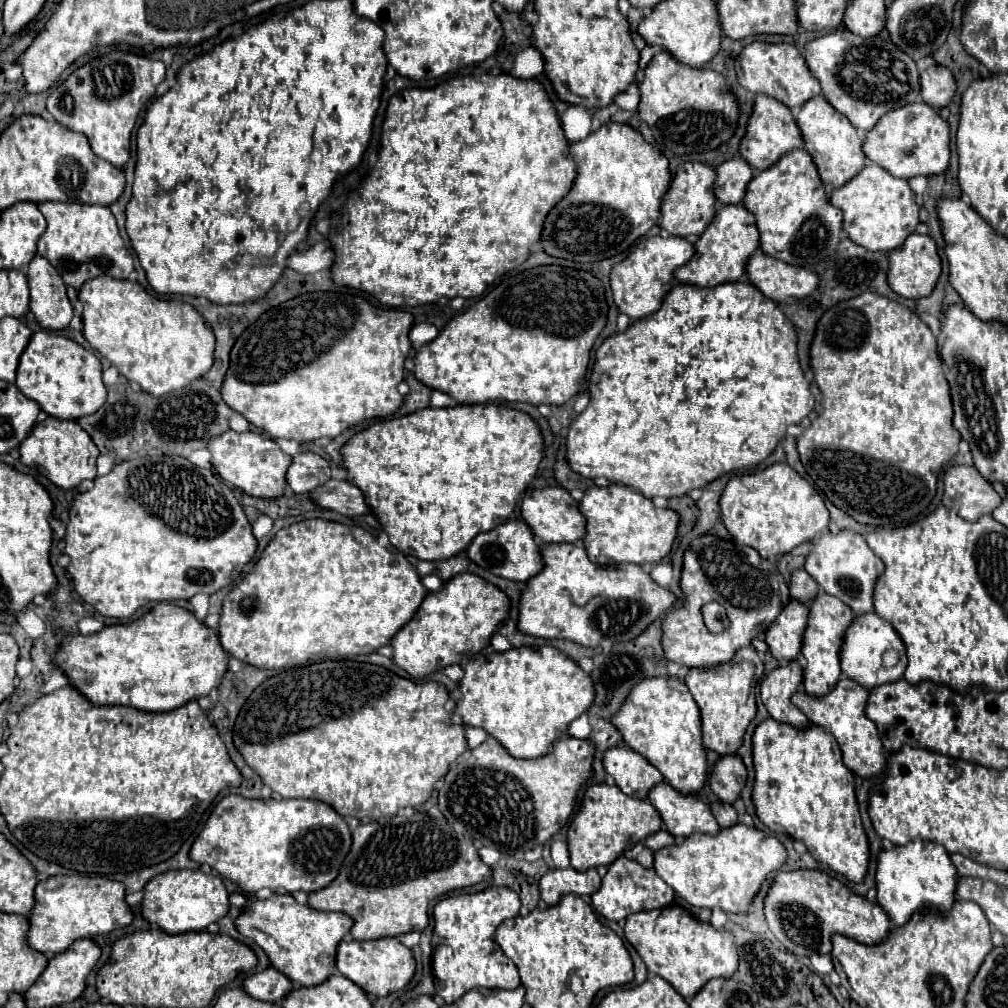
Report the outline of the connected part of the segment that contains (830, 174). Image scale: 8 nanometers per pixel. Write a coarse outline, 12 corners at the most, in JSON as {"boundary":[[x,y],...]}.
{"boundary":[[823,101],[795,115],[825,189],[865,163],[863,133]]}

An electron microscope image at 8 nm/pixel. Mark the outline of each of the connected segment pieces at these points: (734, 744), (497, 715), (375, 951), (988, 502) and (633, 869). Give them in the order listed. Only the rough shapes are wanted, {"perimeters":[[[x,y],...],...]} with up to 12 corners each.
{"perimeters":[[[753,647],[685,675],[703,745],[735,753],[755,717]],[[551,645],[463,665],[455,713],[515,759],[547,753],[595,695]],[[395,937],[341,941],[335,967],[371,997],[403,989],[415,959]],[[949,465],[943,505],[975,521],[1001,497],[975,467]],[[619,857],[591,905],[605,919],[673,905],[653,869]]]}

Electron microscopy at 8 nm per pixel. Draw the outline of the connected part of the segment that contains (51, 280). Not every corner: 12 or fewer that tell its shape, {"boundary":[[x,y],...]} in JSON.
{"boundary":[[47,259],[27,265],[29,311],[49,331],[73,317],[63,279]]}

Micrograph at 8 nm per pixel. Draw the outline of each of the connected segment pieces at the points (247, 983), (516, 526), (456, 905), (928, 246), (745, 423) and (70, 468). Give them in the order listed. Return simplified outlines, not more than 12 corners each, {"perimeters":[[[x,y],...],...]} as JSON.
{"perimeters":[[[277,969],[247,975],[243,989],[253,999],[281,1003],[293,989]],[[523,521],[479,533],[465,553],[493,575],[523,581],[543,565]],[[509,887],[433,907],[437,995],[521,985],[493,941],[517,917]],[[911,233],[889,253],[887,283],[927,297],[941,275],[929,235]],[[745,279],[595,351],[567,463],[649,499],[757,467],[815,407]],[[71,419],[37,421],[21,463],[61,489],[95,479],[99,451]]]}

